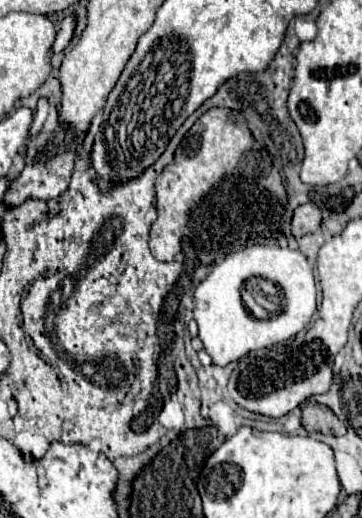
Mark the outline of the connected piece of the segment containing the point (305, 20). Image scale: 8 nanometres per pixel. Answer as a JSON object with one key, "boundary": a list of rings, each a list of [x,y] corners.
{"boundary":[[[296,16],[294,18],[294,30],[296,30],[296,36],[300,38],[300,42],[312,40],[316,36],[316,24],[310,16]]]}

